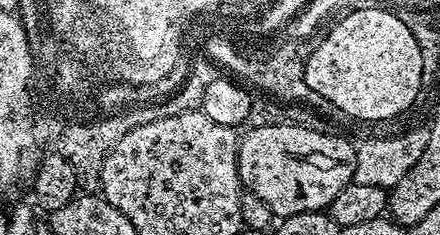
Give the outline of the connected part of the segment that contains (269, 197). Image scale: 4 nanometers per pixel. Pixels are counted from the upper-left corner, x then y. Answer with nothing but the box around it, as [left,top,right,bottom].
[238,125,356,218]

